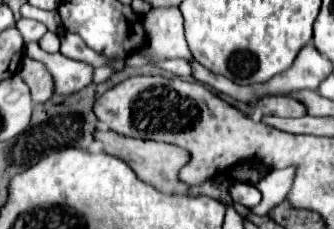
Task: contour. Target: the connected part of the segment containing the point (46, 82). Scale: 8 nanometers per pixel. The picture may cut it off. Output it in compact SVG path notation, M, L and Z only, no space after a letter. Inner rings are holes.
M24 56L22 68L20 68L18 74L20 74L20 76L24 78L24 82L30 86L34 104L42 104L42 102L46 102L46 100L54 94L52 74L50 74L48 68L44 68L44 64L40 64L38 60L32 60L32 58Z

